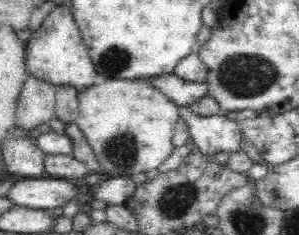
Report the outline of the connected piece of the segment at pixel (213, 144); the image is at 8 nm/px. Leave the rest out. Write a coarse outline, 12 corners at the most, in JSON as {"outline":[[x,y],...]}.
{"outline":[[178,107],[203,154],[241,151],[236,120]]}

